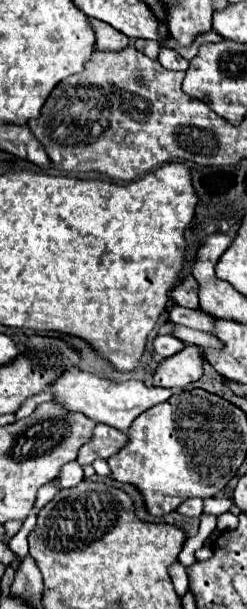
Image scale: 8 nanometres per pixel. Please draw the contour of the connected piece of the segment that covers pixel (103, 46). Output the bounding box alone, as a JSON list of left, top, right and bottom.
[90,19,130,51]

